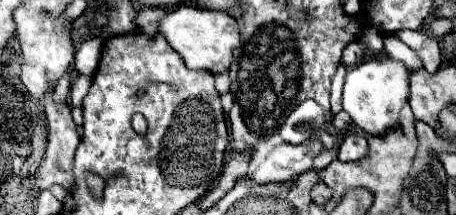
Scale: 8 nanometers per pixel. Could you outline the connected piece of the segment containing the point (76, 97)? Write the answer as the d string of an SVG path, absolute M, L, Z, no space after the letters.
M78 75L76 79L74 79L74 83L72 83L72 89L70 89L70 101L72 101L72 105L82 105L82 99L86 97L86 93L88 93L88 89L90 89L90 77L86 77L86 75Z

